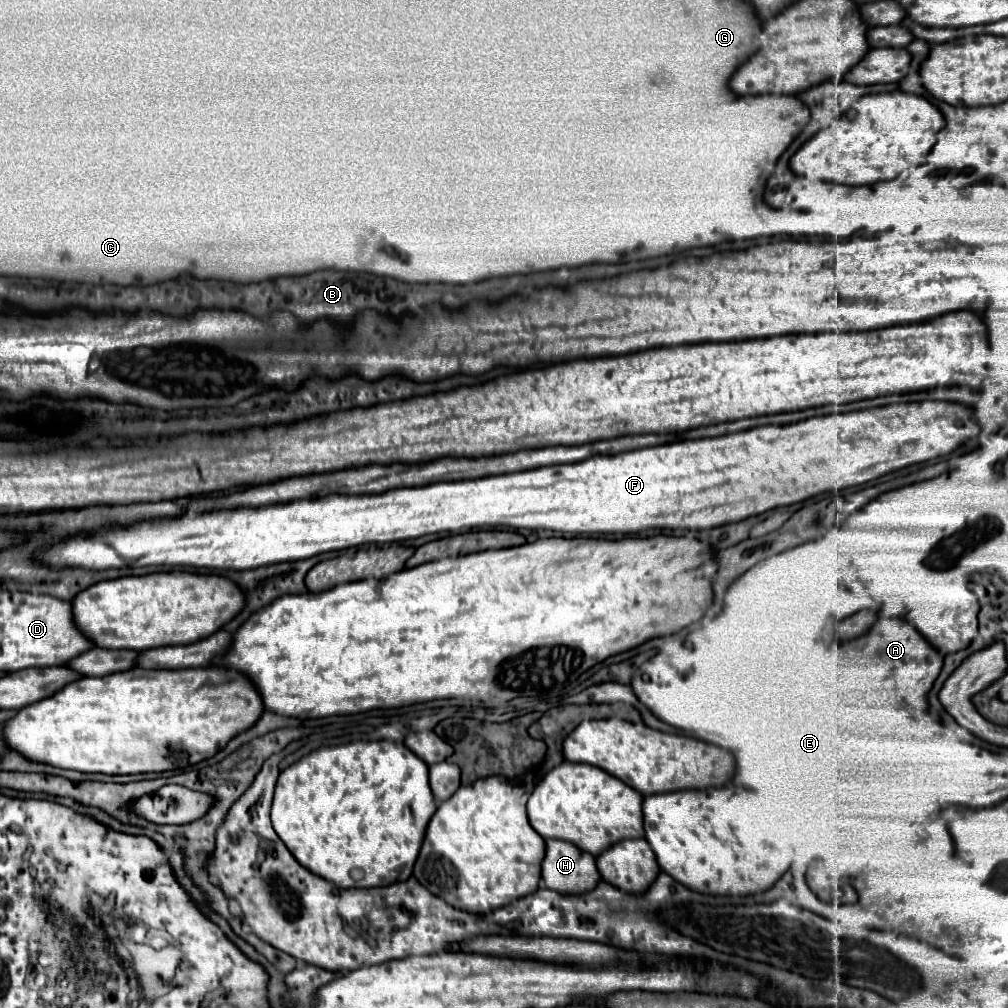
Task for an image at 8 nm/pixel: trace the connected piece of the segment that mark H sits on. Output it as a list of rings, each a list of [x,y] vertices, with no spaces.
[[[545,839],[541,879],[553,891],[589,891],[601,879],[595,857],[577,845],[561,839]]]

